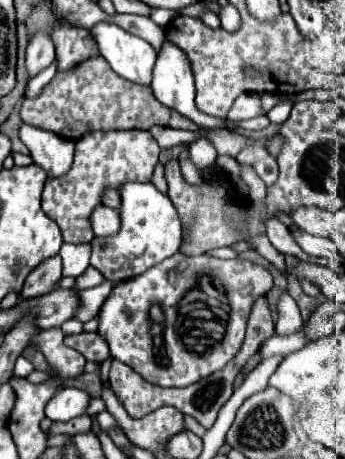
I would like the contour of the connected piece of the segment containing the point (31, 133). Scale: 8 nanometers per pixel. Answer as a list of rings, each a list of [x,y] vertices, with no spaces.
[[[28,124],[20,128],[20,140],[28,146],[34,164],[38,164],[48,178],[62,178],[72,168],[72,140]]]

